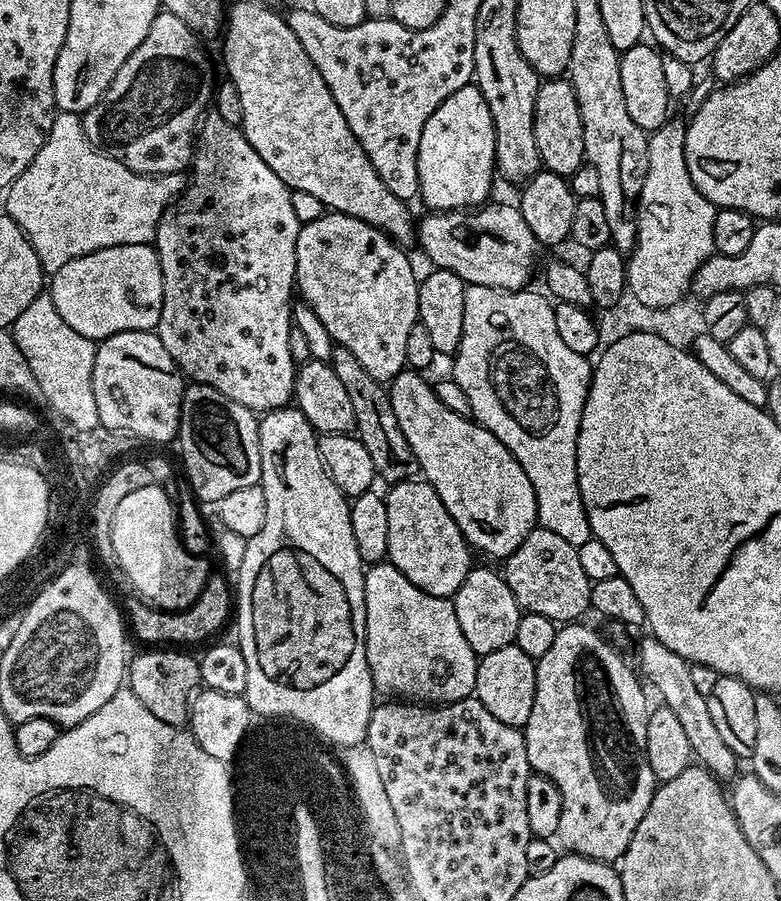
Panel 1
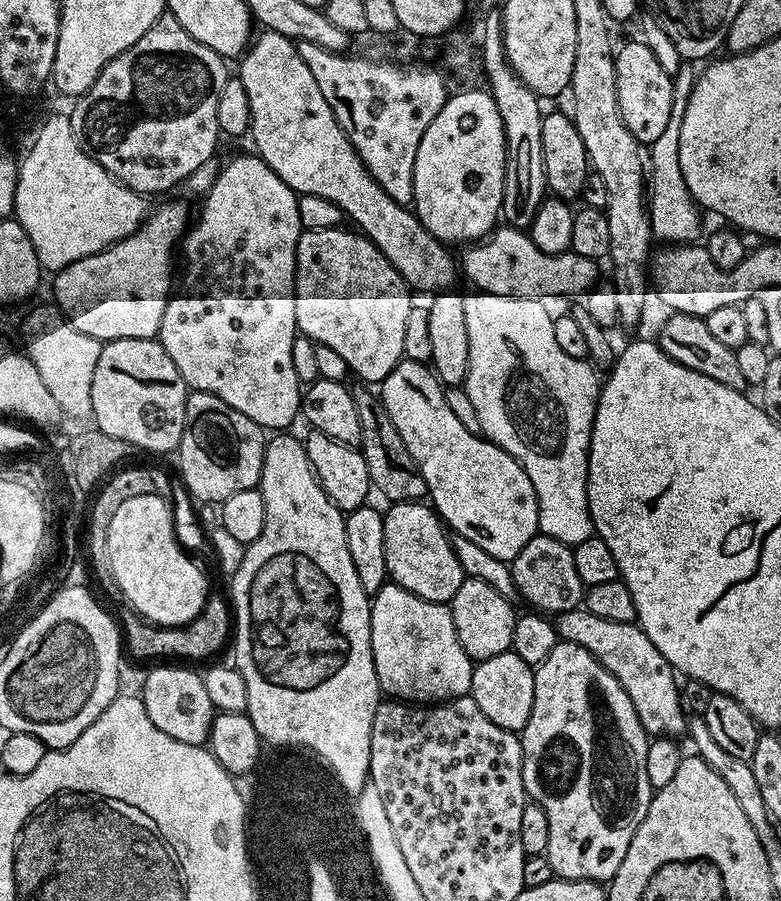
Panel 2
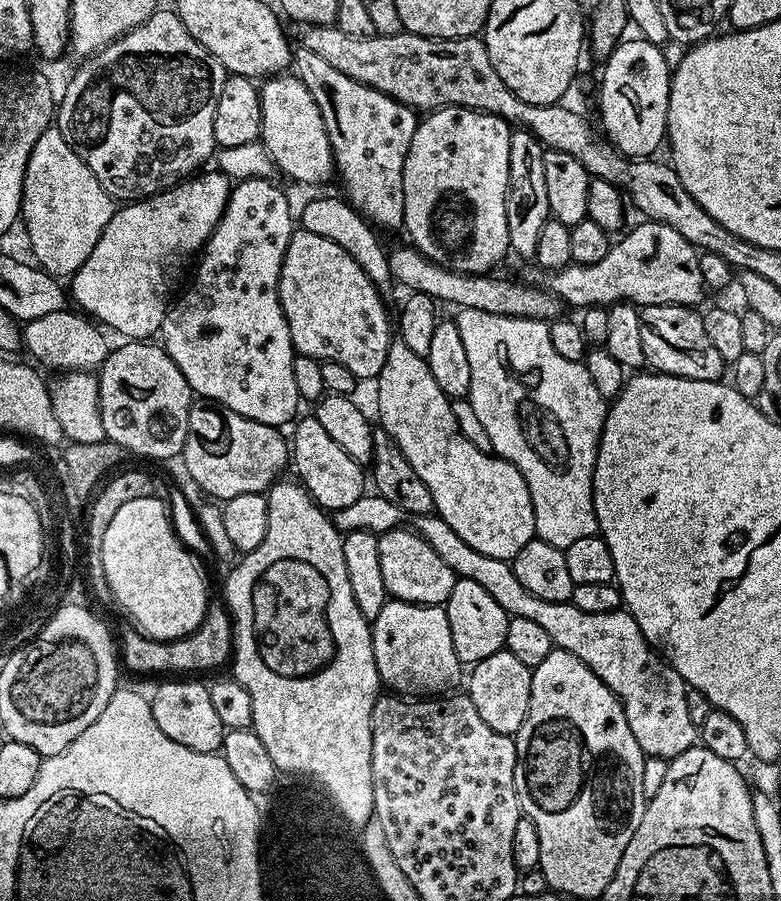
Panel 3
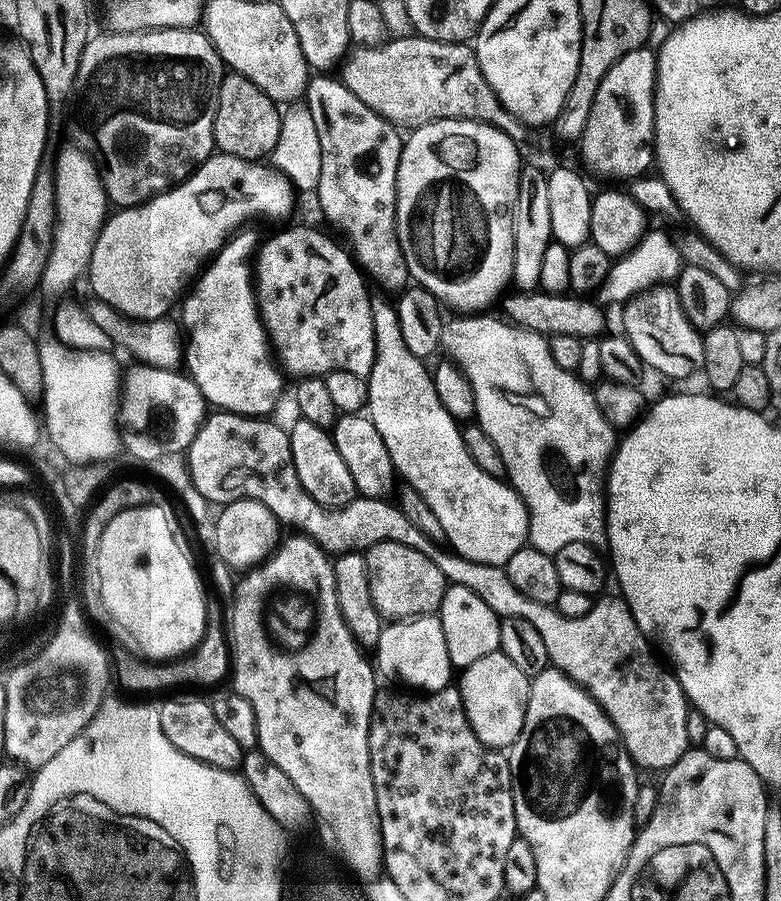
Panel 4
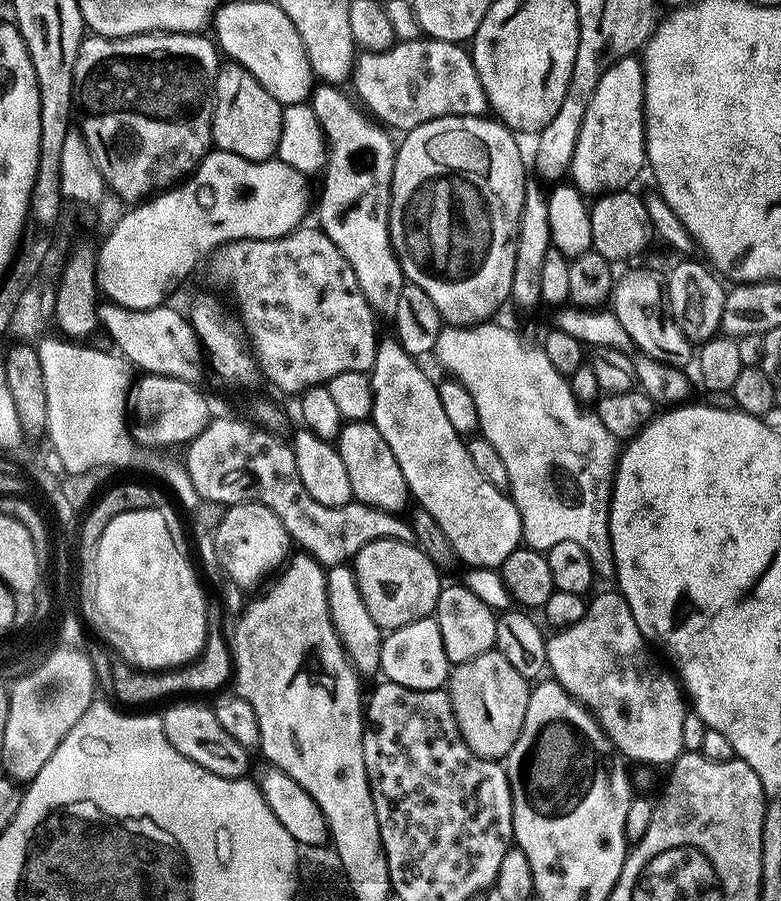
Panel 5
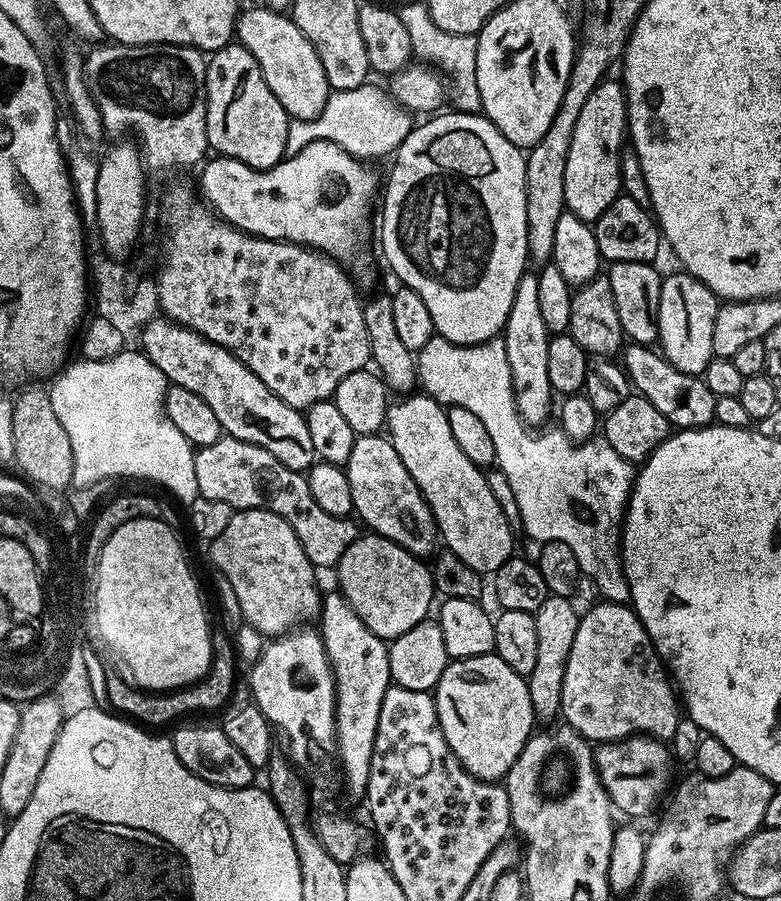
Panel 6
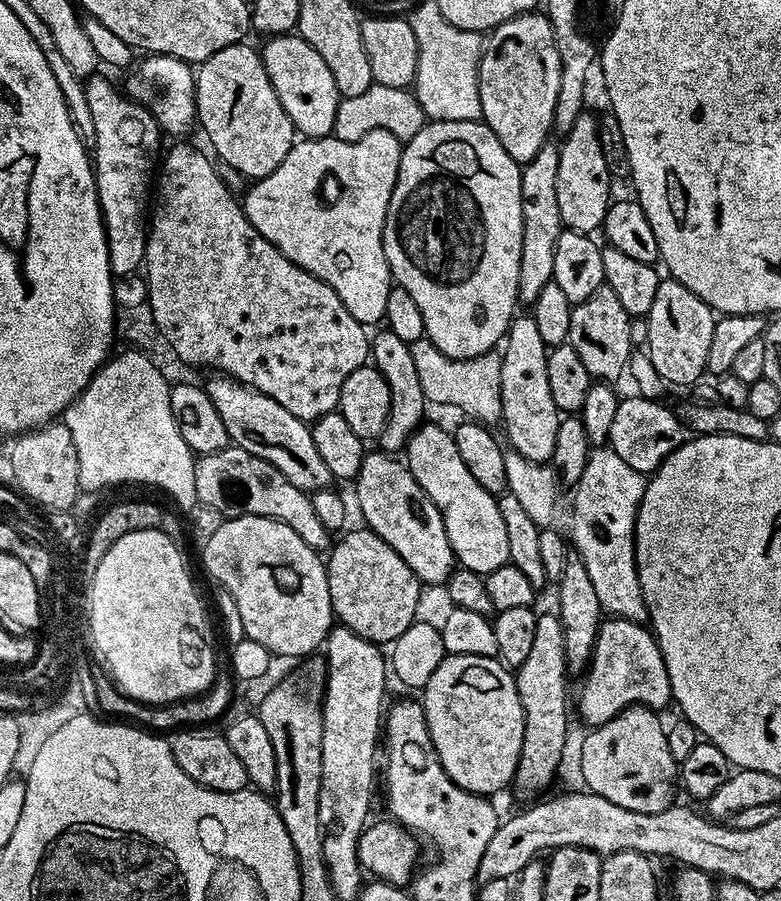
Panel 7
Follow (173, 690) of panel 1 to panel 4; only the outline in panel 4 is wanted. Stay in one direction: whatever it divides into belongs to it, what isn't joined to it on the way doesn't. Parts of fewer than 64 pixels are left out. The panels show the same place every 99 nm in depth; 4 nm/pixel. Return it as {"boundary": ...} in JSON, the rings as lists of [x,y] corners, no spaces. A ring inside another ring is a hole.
{"boundary":[[[172,694],[169,700],[159,701],[160,721],[162,722],[162,734],[166,734],[166,738],[170,738],[170,742],[177,748],[182,756],[194,758],[198,764],[209,764],[215,768],[219,768],[222,772],[231,772],[239,769],[241,760],[244,759],[245,749],[238,746],[238,742],[234,742],[234,738],[227,732],[225,728],[218,722],[218,717],[214,714],[211,703],[207,699],[204,700],[200,696],[176,696],[180,694]]]}

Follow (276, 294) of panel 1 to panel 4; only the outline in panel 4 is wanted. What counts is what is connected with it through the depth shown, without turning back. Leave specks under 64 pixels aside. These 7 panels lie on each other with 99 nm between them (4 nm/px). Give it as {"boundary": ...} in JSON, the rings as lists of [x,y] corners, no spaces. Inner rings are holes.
{"boundary":[[[247,228],[229,236],[223,248],[211,257],[207,267],[195,277],[190,291],[183,297],[182,303],[179,305],[181,308],[178,320],[182,325],[184,339],[182,364],[187,375],[191,376],[205,401],[213,409],[233,412],[239,416],[268,418],[273,415],[272,411],[275,410],[276,403],[279,402],[280,395],[284,392],[285,373],[274,355],[273,342],[265,327],[260,305],[256,300],[252,263],[257,255],[262,236],[259,236],[254,229]]]}

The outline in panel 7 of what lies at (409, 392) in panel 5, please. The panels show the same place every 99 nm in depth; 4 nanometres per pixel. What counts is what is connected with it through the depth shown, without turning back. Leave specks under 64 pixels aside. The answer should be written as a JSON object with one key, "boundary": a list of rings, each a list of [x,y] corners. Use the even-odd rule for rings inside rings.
{"boundary":[[[431,422],[421,424],[420,429],[408,440],[406,463],[418,486],[422,486],[430,502],[438,506],[446,526],[446,538],[450,538],[450,546],[459,567],[487,574],[508,563],[506,522],[502,522],[499,499],[487,492],[474,479],[474,474],[466,470],[466,462],[462,462],[458,455],[456,437],[449,429],[447,432]]]}

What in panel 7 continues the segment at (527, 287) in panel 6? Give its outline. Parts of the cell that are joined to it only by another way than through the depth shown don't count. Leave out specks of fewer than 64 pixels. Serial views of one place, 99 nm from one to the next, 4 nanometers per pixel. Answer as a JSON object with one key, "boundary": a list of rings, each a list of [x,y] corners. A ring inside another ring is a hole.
{"boundary":[[[520,314],[513,319],[508,335],[502,341],[500,357],[500,420],[511,451],[522,454],[532,464],[551,461],[554,454],[554,437],[562,413],[554,406],[550,394],[550,374],[546,374],[549,345],[542,342],[542,334],[530,314]],[[512,443],[512,444],[510,444]]]}

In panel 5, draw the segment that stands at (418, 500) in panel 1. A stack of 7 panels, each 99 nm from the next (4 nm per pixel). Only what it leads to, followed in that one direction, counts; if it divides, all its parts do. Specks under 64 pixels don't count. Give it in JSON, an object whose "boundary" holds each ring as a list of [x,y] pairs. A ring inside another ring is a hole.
{"boundary":[[[375,540],[362,546],[354,557],[354,573],[362,602],[366,602],[366,610],[370,610],[370,618],[382,630],[401,628],[410,622],[427,620],[436,611],[438,594],[442,587],[440,569],[426,558],[424,551],[415,543],[406,540]]]}

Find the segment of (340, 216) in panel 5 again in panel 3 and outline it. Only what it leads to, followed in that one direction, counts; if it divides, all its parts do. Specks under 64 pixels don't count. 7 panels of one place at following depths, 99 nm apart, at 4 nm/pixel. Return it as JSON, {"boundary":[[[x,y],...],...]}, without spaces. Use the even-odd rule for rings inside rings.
{"boundary":[[[297,47],[294,72],[314,94],[332,147],[335,175],[340,176],[343,195],[372,226],[399,229],[404,222],[404,159],[416,133],[418,116],[393,96],[382,94],[318,58],[314,50]]]}

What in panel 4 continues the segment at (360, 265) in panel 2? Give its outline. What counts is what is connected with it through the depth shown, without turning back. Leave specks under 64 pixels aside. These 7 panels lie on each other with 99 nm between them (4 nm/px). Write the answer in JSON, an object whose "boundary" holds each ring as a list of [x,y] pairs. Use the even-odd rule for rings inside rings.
{"boundary":[[[284,228],[281,232],[274,233],[267,240],[268,237],[259,247],[258,257],[254,262],[254,286],[256,288],[256,300],[260,305],[260,312],[264,317],[265,327],[269,332],[273,347],[276,349],[279,363],[289,373],[292,371],[293,377],[296,378],[306,376],[319,376],[323,378],[334,370],[350,370],[350,374],[358,374],[366,378],[374,366],[376,339],[374,338],[374,318],[372,317],[372,296],[370,291],[368,292],[368,284],[364,281],[363,274],[356,269],[356,266],[358,267],[357,261],[351,255],[348,257],[330,237],[323,236],[316,228]]]}

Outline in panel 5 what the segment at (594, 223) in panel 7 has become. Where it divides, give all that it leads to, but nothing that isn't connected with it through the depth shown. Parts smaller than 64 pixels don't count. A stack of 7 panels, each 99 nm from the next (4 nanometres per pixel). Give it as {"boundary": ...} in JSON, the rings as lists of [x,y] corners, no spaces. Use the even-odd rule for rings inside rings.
{"boundary":[[[627,56],[602,74],[602,82],[598,82],[590,106],[586,106],[570,180],[585,197],[599,198],[609,192],[625,191],[631,185],[628,183],[645,168],[644,68],[636,56]]]}

